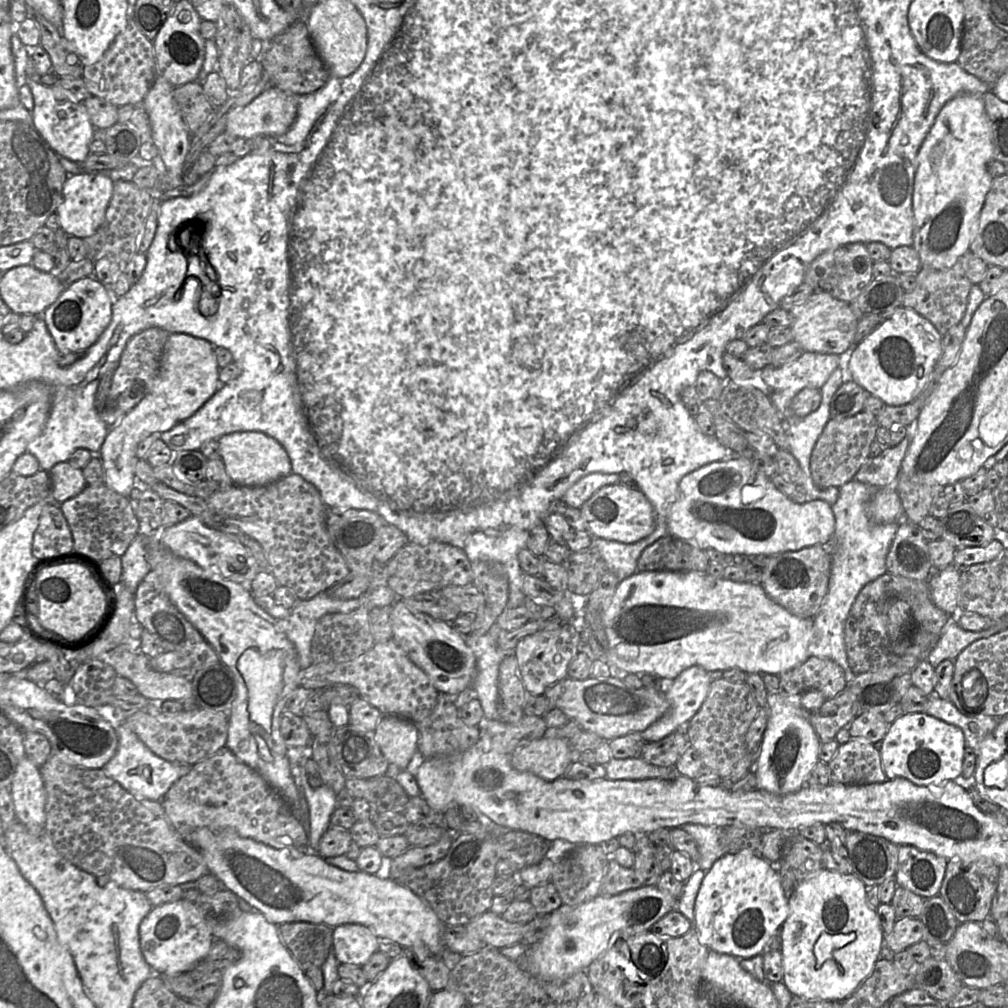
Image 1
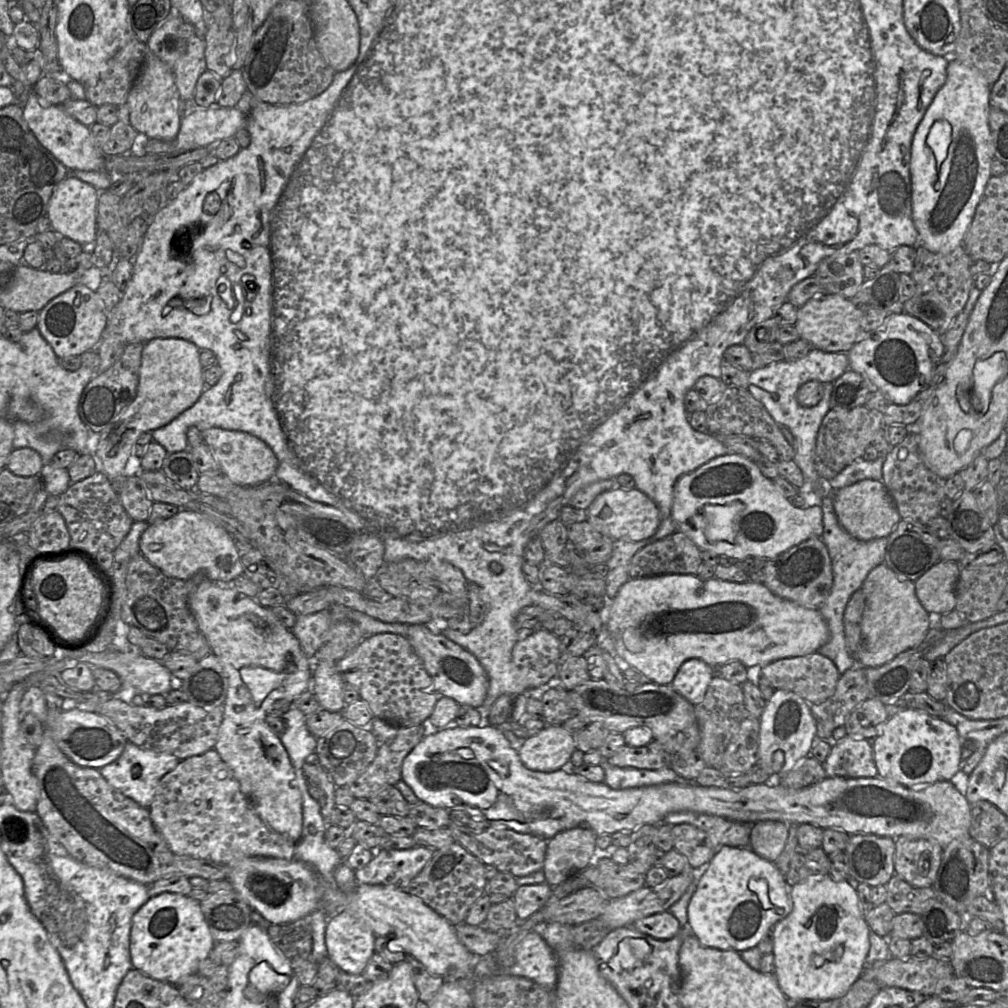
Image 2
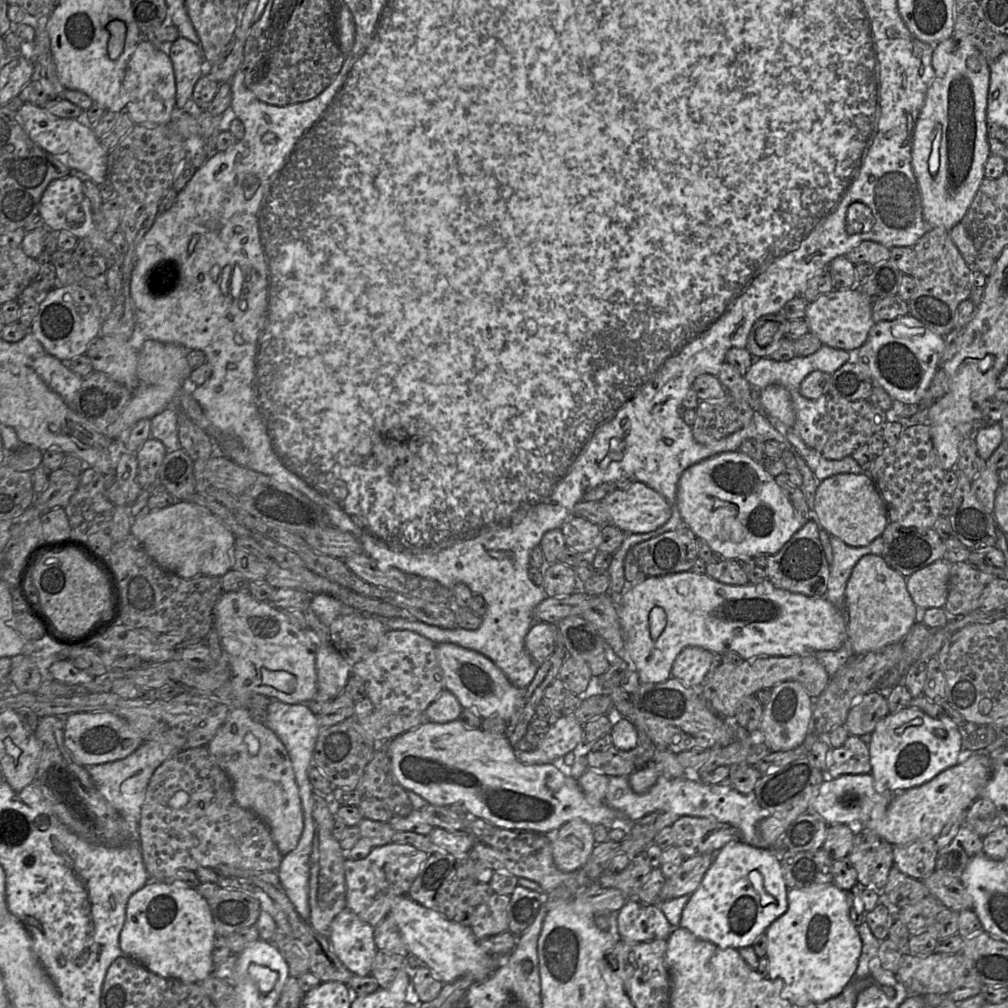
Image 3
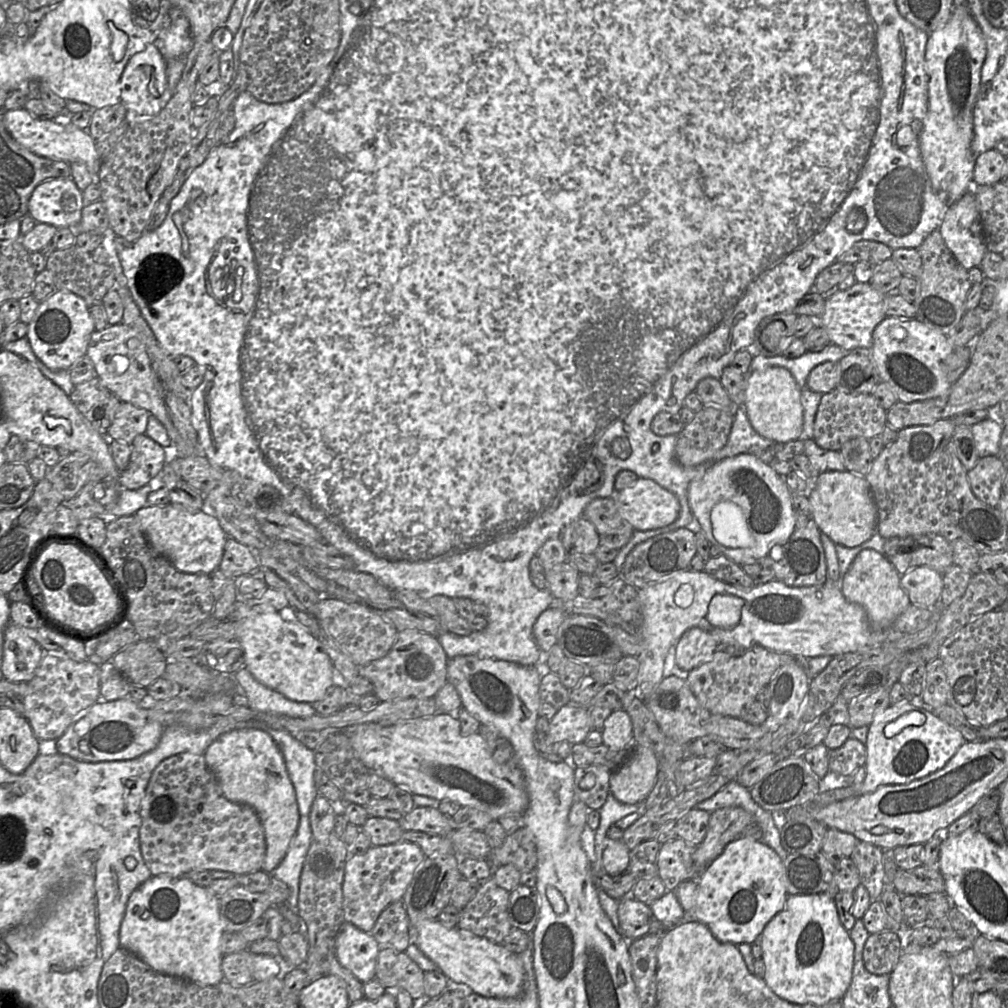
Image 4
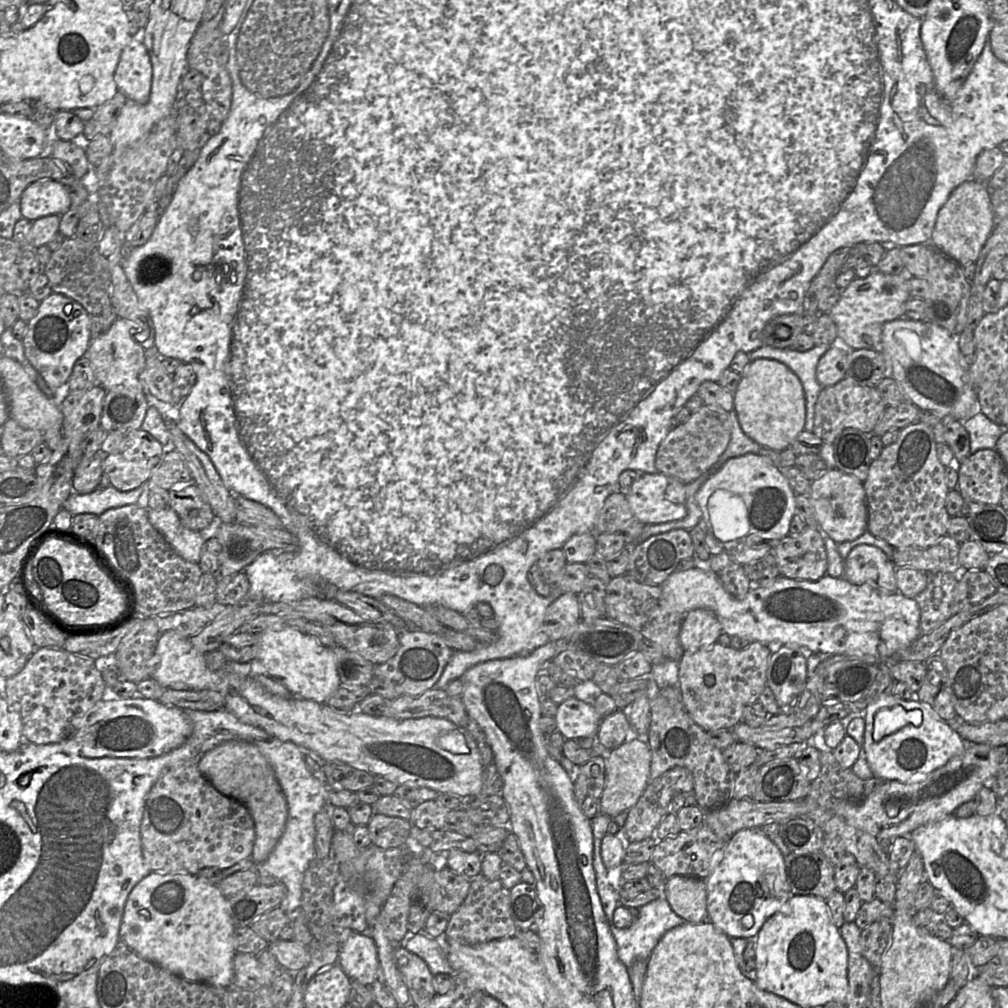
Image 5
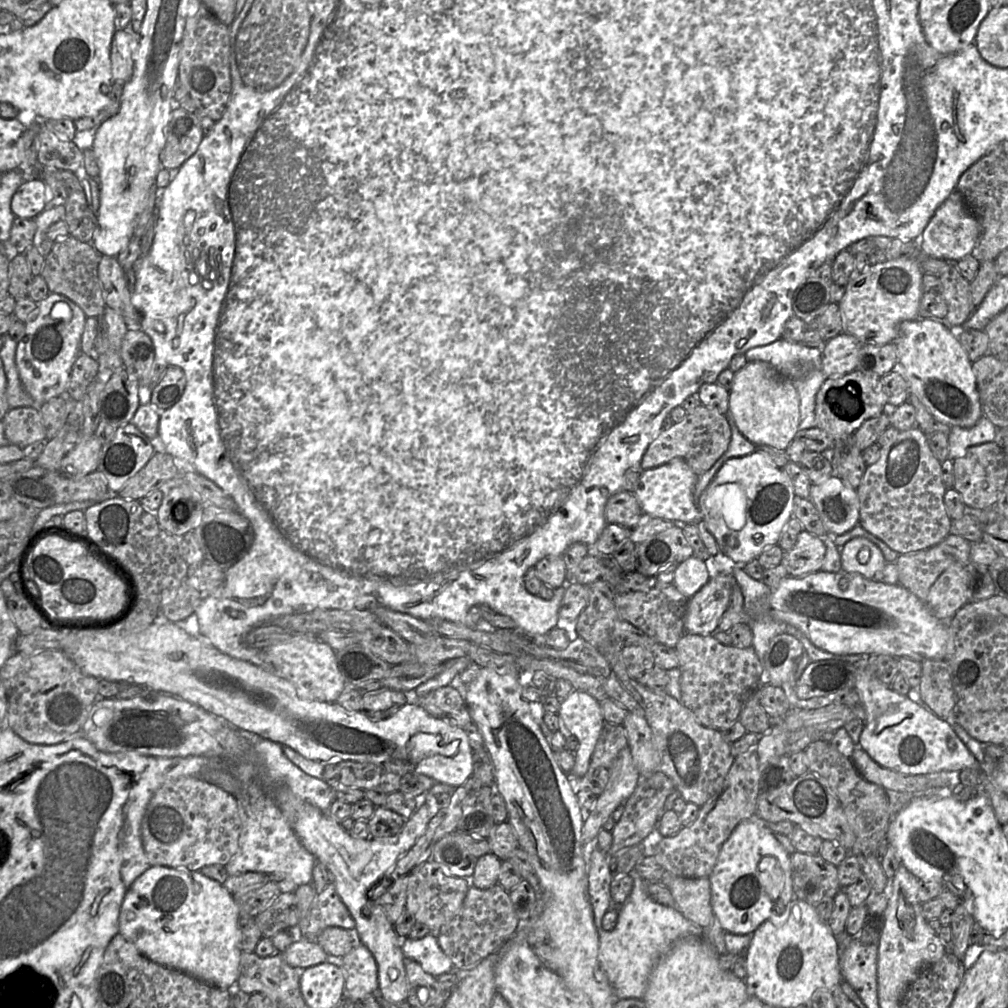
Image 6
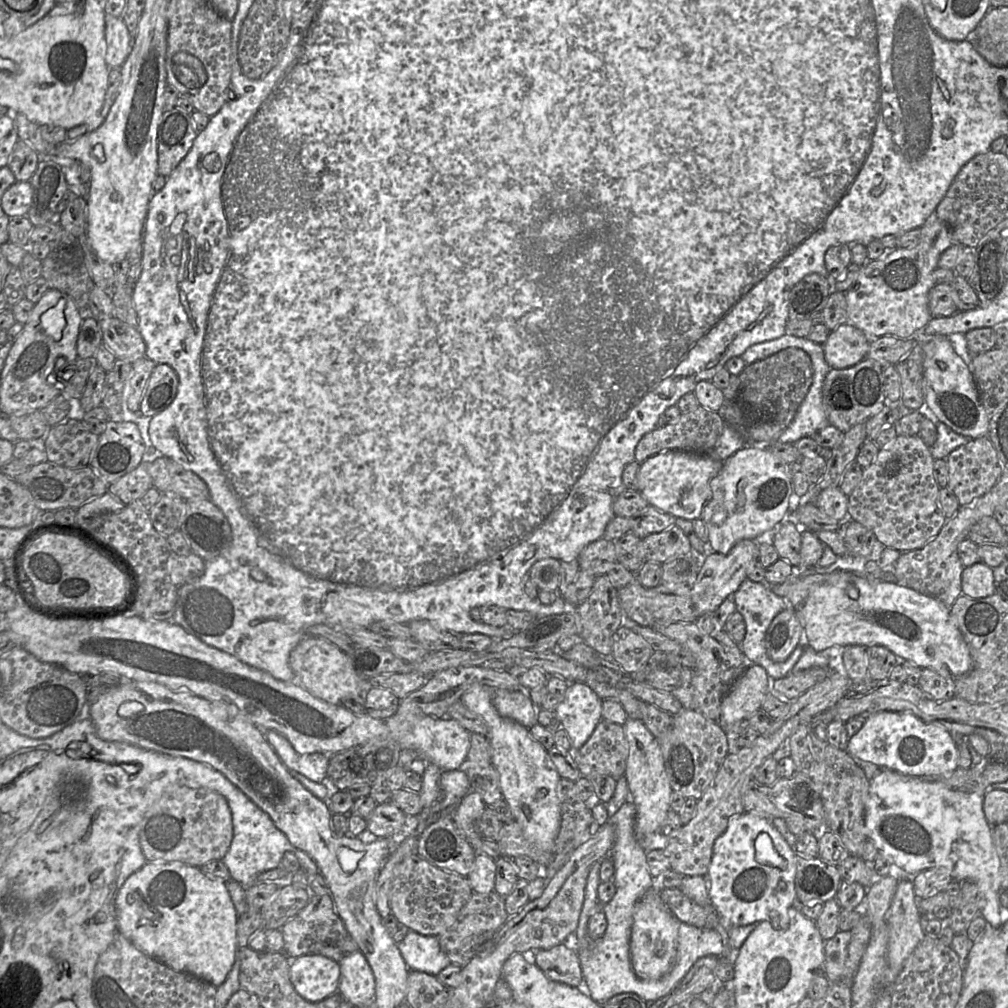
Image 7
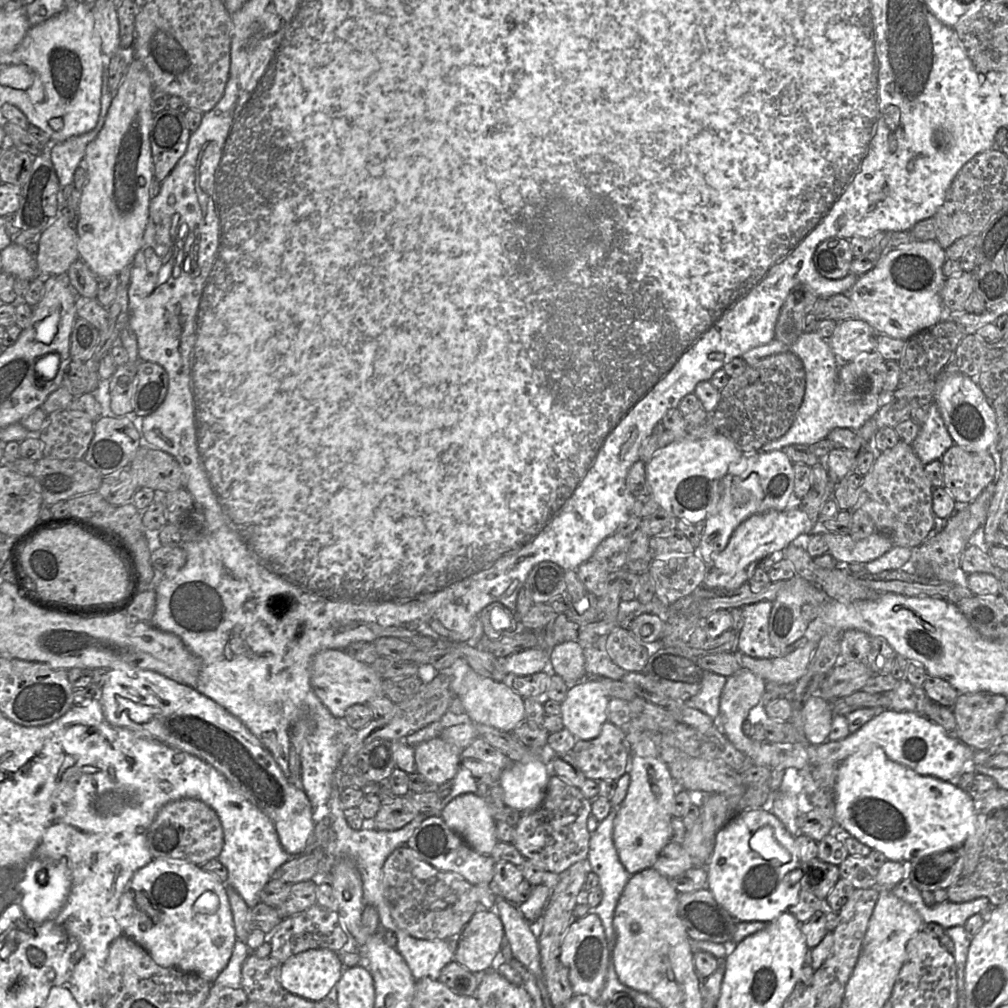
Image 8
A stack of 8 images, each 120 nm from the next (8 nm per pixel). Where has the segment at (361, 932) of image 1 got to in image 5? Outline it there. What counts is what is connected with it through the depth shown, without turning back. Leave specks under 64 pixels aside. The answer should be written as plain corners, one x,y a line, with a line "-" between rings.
352,931
341,946
337,965
352,981
364,986
380,978
377,947
368,935

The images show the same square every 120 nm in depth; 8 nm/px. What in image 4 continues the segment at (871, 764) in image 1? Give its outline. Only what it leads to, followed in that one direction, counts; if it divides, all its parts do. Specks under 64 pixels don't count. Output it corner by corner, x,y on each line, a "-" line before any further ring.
850,736
835,750
829,750
829,770
842,777
851,777
866,764
866,746

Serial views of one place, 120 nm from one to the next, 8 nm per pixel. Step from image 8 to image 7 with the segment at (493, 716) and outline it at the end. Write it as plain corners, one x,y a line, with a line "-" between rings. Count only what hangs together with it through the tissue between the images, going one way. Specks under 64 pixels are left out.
494,689
492,701
500,716
530,729
538,723
538,710
526,691

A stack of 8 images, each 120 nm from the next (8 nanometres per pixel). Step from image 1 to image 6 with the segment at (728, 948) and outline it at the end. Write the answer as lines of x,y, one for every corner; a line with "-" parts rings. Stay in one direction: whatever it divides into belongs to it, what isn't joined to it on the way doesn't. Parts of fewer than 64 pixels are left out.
754,818
742,821
722,844
717,862
709,875
711,907
716,920
725,932
732,934
753,933
773,915
781,914
792,900
797,899
793,891
791,855
787,853
774,833
763,821

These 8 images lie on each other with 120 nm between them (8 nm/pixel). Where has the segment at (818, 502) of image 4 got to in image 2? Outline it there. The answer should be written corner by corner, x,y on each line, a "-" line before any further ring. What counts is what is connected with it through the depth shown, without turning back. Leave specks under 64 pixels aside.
861,480
833,491
832,500
839,524
847,533
861,541
887,538
901,520
894,501
882,481

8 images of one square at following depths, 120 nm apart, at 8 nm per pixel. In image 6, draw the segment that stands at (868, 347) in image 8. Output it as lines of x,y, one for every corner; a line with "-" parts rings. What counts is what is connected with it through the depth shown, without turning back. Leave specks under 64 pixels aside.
841,332
822,348
822,369
826,378
841,376
857,368
862,344
853,335

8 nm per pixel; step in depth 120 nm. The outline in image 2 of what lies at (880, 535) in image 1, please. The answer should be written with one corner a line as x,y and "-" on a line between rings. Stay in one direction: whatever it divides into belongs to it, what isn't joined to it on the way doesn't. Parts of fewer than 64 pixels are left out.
824,495
822,500
823,534
821,540
827,547
832,566
833,585
826,601
818,609
829,629
829,640
821,646
817,652
829,658
837,667
840,675
858,665
846,645
843,615
847,603
852,595
861,589
869,572
876,566
884,563
887,546
887,538
876,538
869,541
861,541
849,533
839,524
833,507
832,495

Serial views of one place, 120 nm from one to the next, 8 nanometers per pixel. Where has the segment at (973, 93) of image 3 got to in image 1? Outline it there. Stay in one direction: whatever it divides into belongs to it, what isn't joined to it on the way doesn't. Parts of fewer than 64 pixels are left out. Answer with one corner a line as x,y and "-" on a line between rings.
960,93
947,101
918,152
914,180
914,243
922,266
952,267
969,253
978,219
992,185
989,165
994,160
992,128
983,94

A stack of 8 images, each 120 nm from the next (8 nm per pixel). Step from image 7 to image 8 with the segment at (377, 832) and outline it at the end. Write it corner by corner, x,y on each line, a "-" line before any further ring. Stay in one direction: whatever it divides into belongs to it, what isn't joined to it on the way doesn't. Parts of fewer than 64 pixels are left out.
396,797
392,802
381,805
374,818
374,828
387,831
398,830
419,814
408,797

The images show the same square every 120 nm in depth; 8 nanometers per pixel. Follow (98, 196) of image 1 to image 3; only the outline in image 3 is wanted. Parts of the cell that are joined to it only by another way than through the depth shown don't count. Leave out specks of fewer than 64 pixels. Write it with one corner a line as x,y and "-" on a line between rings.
67,176
52,181
39,204
39,216
52,231
67,231
85,239
95,227
94,212
84,192
83,181

